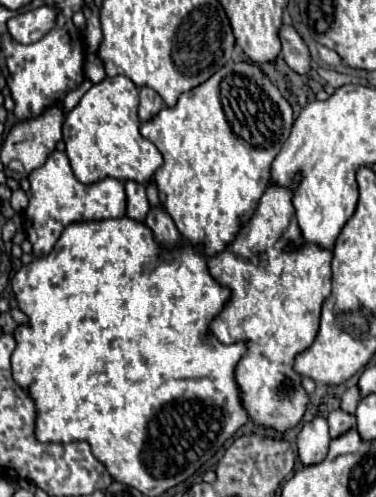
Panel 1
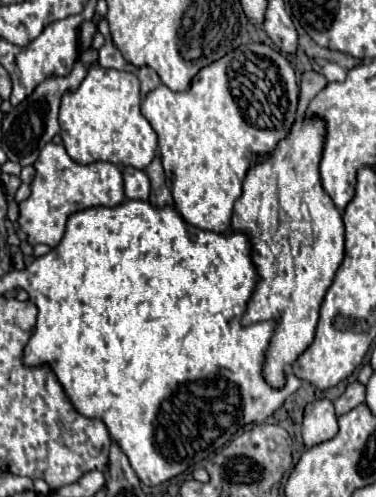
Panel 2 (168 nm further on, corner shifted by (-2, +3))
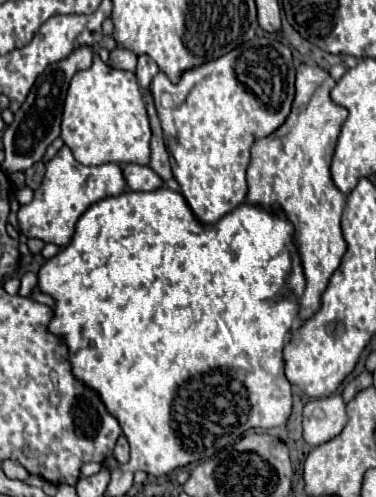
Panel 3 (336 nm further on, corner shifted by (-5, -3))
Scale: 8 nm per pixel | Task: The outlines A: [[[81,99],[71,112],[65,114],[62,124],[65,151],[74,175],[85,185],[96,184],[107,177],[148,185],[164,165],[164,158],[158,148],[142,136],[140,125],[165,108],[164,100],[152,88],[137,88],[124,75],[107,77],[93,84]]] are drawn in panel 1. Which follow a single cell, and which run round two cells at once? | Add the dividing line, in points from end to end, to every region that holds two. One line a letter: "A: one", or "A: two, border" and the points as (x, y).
A: two, border (139, 89), (137, 113), (141, 122)

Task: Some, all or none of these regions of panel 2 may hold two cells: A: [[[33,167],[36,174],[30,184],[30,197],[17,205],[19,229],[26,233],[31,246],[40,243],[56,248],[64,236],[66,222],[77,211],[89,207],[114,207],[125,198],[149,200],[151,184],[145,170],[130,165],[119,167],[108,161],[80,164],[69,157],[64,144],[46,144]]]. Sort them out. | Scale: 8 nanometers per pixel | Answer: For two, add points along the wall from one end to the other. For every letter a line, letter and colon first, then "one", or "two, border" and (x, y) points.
A: two, border (120, 167), (122, 182), (125, 197)

